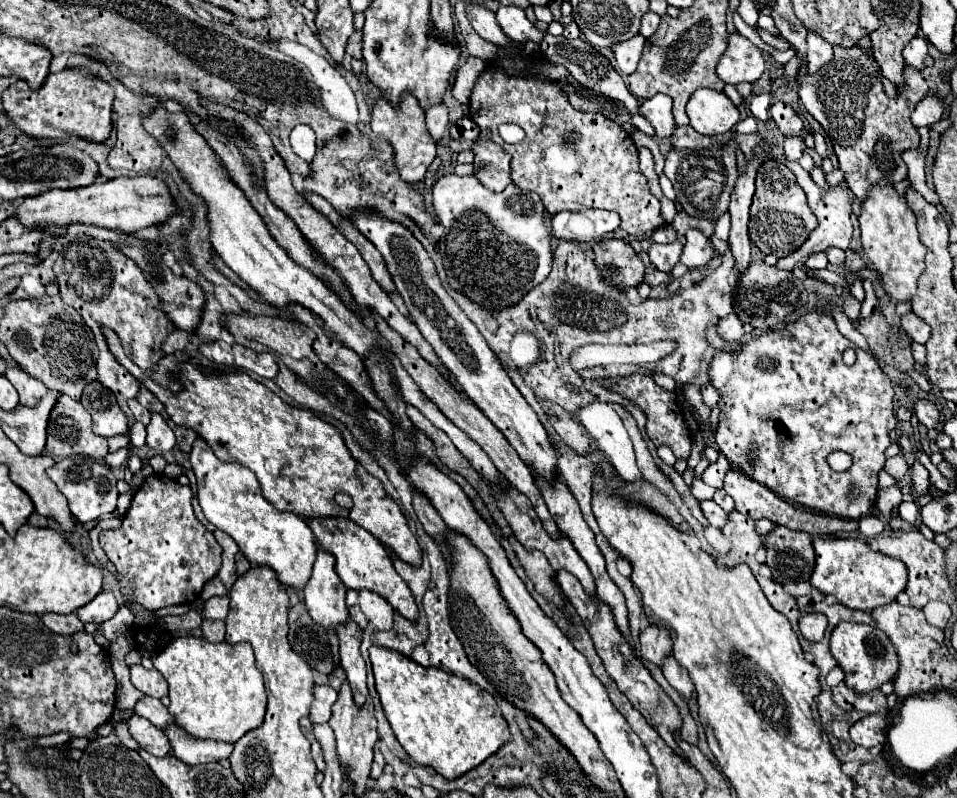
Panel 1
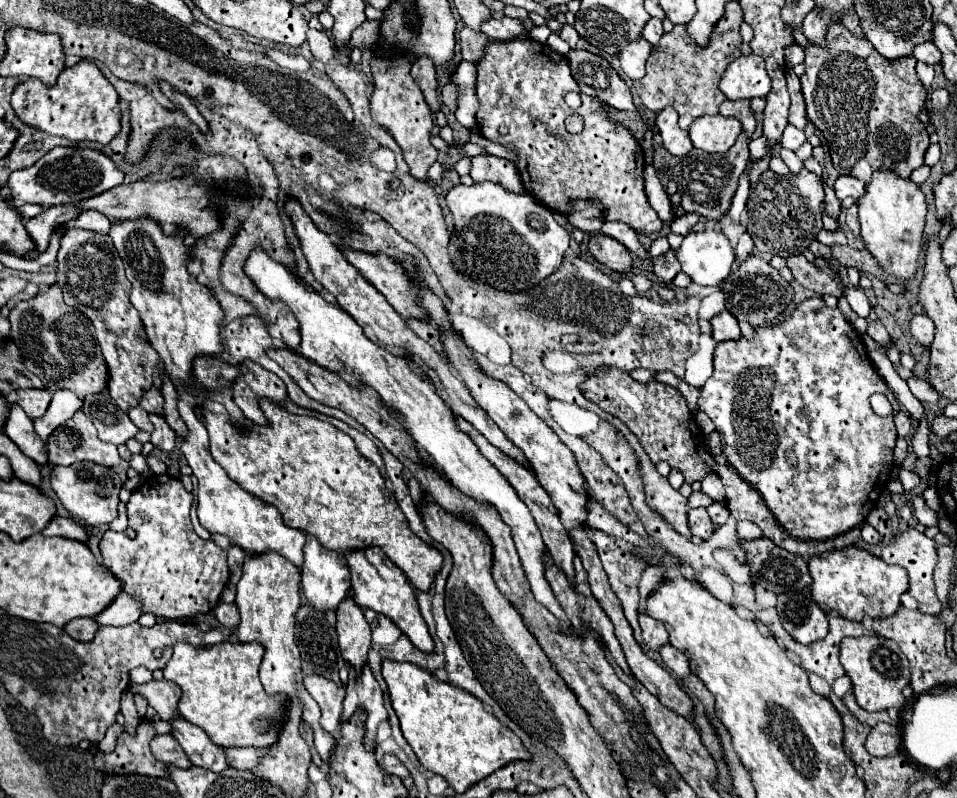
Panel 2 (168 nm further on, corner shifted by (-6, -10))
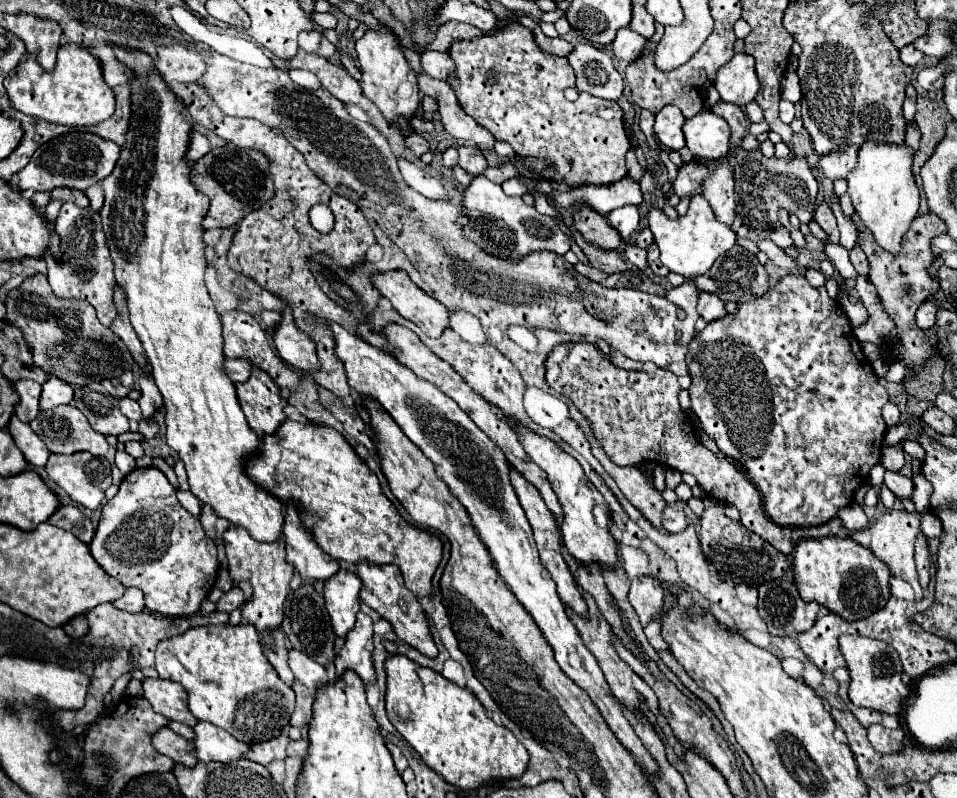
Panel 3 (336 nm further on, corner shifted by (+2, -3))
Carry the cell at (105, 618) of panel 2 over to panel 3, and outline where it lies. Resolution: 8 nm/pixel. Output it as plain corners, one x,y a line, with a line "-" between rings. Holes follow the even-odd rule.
130,587
126,589
126,593
114,601
114,605
122,611
128,611
128,613
140,613
146,605
144,605
144,593
136,587

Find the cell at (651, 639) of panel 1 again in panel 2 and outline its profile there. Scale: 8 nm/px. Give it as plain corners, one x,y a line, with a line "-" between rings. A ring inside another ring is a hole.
640,614
640,628
642,628
642,638
650,650
660,650
662,646
670,644
664,624
652,620
648,614

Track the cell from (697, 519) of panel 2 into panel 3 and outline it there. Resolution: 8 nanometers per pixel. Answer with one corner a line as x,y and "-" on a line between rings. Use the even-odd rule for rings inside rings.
668,507
662,511
662,527
668,533
680,533
688,527
686,513
680,507

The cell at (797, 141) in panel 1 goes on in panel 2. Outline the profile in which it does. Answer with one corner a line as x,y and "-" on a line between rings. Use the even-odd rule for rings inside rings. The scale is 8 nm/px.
788,124
786,130
784,130
784,134
782,134
782,138
780,138
780,144
782,144
784,148
788,148
788,150
798,150
798,148
804,144
804,140
806,140
804,132

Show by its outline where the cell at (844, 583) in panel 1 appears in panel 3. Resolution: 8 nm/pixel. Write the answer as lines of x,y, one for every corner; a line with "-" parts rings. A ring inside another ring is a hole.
832,535
822,539
802,539
794,547
792,557
794,583
804,601
816,601
846,621
870,617
888,603
888,579
892,575
888,565
880,561
868,547
852,541
852,537

